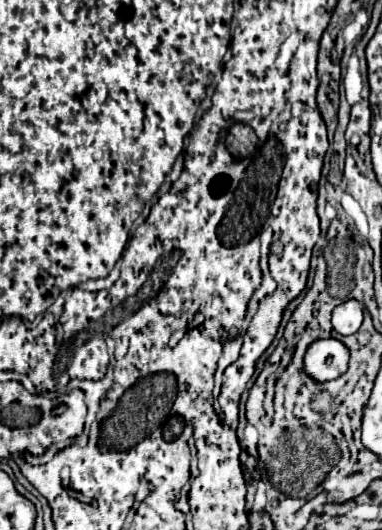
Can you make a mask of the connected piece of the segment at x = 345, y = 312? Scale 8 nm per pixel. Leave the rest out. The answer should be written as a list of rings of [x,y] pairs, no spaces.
[[[347,300],[339,304],[333,312],[333,328],[339,334],[357,332],[363,321],[364,308],[357,300]]]

